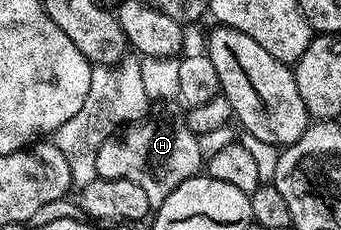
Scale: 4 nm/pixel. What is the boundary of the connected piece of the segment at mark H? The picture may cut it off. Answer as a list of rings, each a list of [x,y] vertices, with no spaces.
[[[183,117],[151,118],[124,126],[101,144],[96,177],[131,180],[142,188],[142,192],[146,192],[146,200],[150,200],[155,208],[166,200],[166,196],[170,196],[170,192],[174,192],[174,188],[178,188],[178,184],[201,173],[202,159],[199,137],[190,132]]]

